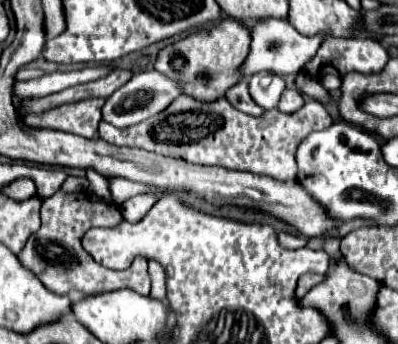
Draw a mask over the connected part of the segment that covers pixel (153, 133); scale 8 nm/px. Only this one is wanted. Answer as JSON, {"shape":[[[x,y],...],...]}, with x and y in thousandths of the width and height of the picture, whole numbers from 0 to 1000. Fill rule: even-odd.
{"shape":[[[452,276],[412,323],[332,369],[296,375],[256,352],[246,392],[281,422],[347,427],[422,456],[452,456],[497,480],[553,480],[568,491],[673,509],[698,526],[734,526],[744,520],[739,433],[749,427],[749,410],[759,410],[759,398],[784,381],[819,375],[829,358],[834,340],[799,294],[774,294],[759,317],[729,334],[683,317],[658,340],[628,340],[588,317],[568,288],[548,288],[538,299],[497,299],[482,282]]]}

